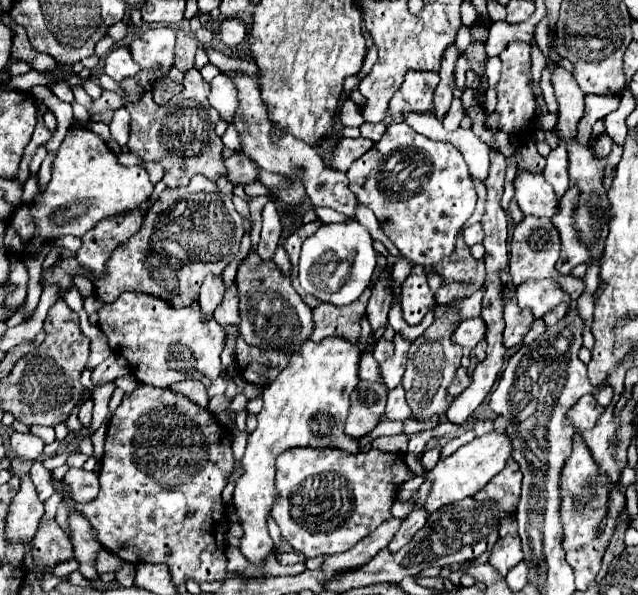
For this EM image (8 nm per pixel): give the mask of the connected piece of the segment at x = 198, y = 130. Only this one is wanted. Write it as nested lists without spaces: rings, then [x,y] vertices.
[[[191,77],[191,91],[179,93],[177,103],[167,103],[161,107],[153,101],[151,95],[143,95],[137,103],[131,103],[127,107],[127,111],[131,113],[131,135],[127,145],[131,153],[139,155],[143,161],[157,161],[165,167],[163,181],[167,187],[183,187],[195,175],[203,175],[211,181],[217,181],[221,175],[227,173],[223,165],[223,155],[221,155],[223,143],[221,143],[221,137],[217,137],[215,133],[215,123],[219,121],[219,113],[211,107],[207,95],[209,95],[209,83],[203,77]]]

